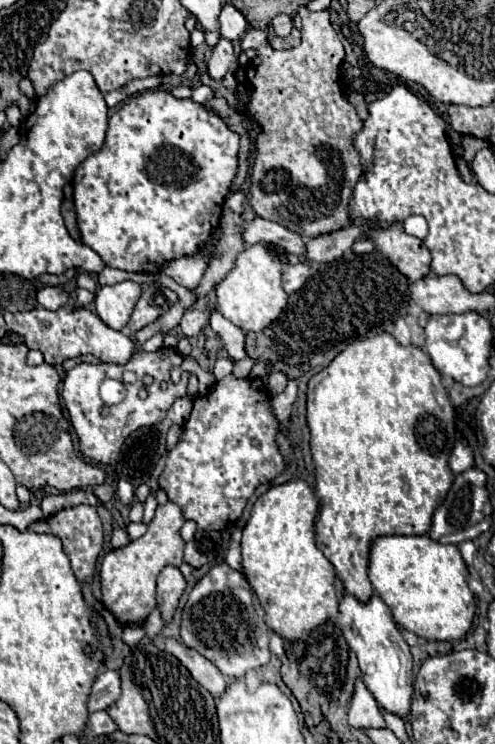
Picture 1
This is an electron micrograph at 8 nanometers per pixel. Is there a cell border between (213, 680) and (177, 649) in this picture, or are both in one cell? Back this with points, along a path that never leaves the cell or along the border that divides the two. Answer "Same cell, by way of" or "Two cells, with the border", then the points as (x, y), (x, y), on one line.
Same cell, by way of (195, 666)

